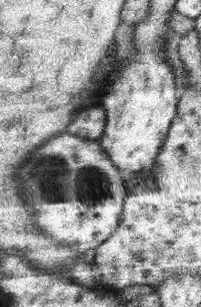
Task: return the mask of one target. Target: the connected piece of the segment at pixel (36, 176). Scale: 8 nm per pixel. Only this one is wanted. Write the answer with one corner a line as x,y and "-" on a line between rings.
67,132
60,133
58,137
50,138
42,150
36,150
26,166
20,170
20,178
24,180
26,198
36,206
38,210
38,226
46,230
44,234
52,237
54,241
66,243
76,249
83,256
92,248
97,249
118,230
121,224
126,197
128,196
125,185
126,176
121,172
106,149
102,147
100,140
90,140

